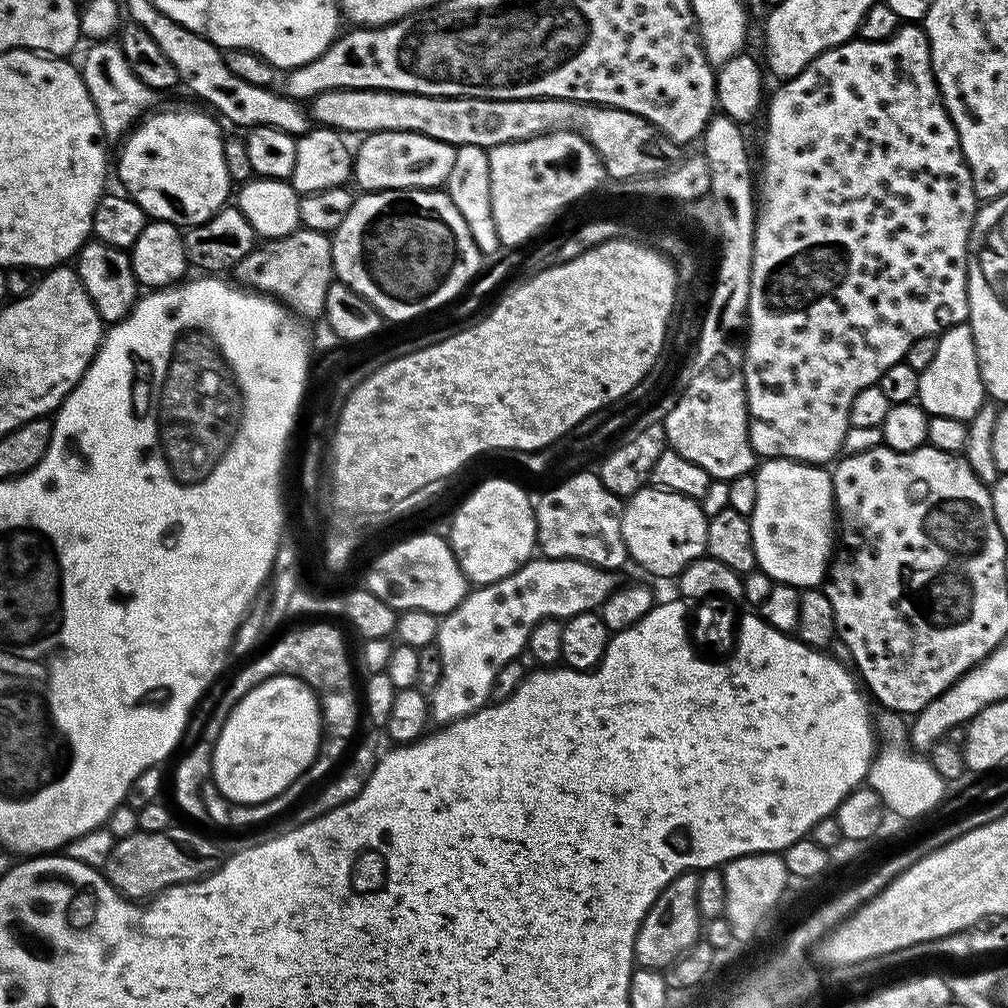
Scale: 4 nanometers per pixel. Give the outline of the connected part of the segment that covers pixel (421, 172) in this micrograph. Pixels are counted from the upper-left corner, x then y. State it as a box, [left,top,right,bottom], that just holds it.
[354,132,456,192]

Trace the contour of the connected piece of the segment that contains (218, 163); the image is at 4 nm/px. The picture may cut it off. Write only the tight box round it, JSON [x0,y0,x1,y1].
[114,108,234,230]

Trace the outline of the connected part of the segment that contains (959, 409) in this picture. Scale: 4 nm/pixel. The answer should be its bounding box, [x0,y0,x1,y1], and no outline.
[916,323,986,422]

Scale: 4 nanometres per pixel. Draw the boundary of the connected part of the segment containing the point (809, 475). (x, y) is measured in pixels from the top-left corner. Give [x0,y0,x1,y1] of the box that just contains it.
[750,459,834,548]

